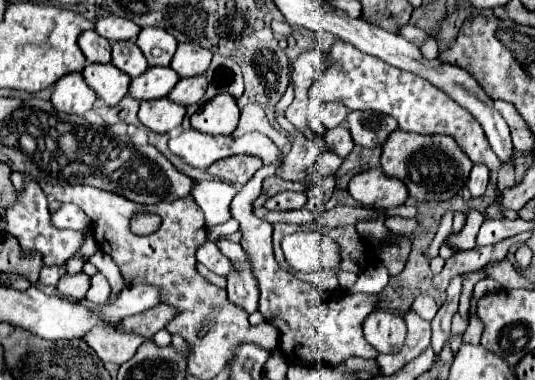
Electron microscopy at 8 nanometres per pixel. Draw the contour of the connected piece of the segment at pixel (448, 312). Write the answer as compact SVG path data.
M459 274L459 276L451 278L445 303L439 308L431 322L431 347L435 352L436 361L450 335L451 321L458 310L459 296L461 296L461 290L463 290L463 278L465 278L465 274Z

